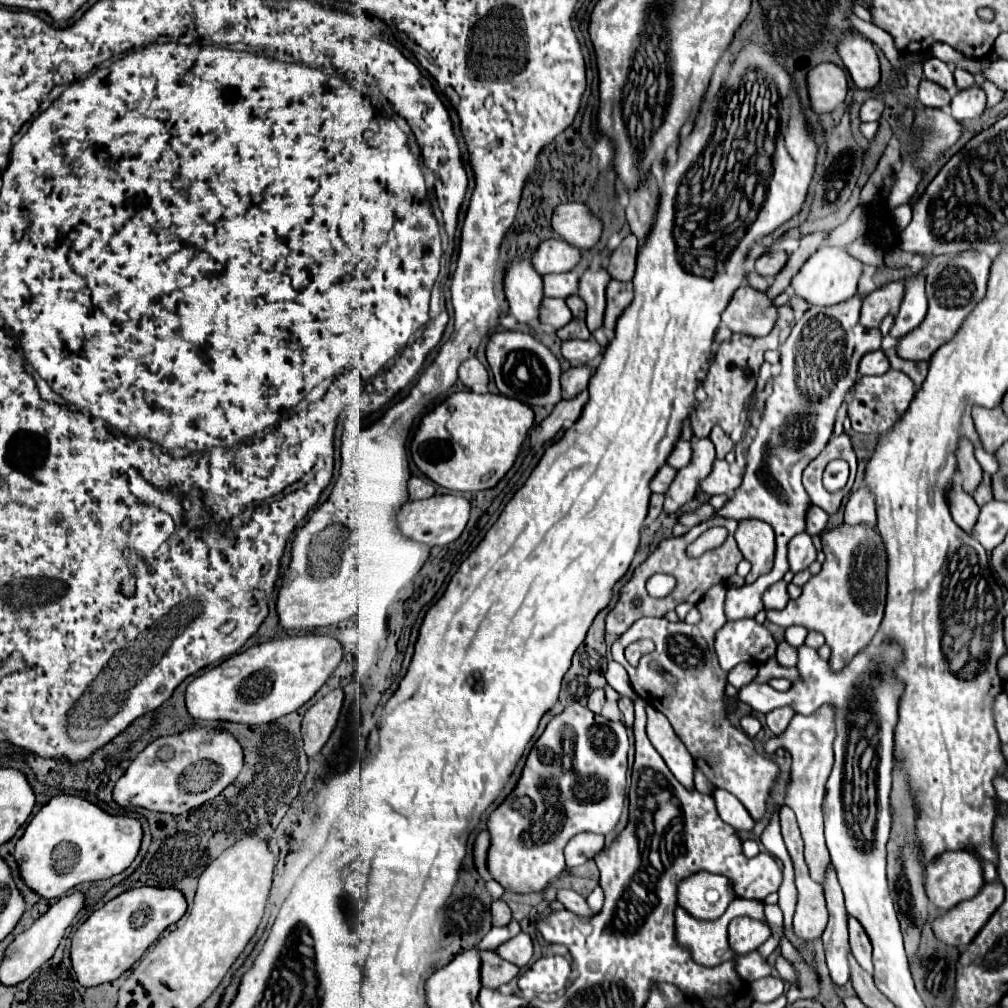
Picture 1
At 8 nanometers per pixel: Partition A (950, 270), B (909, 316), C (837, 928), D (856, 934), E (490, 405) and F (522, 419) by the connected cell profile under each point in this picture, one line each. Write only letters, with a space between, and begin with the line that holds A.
A
B
C
D
E F

